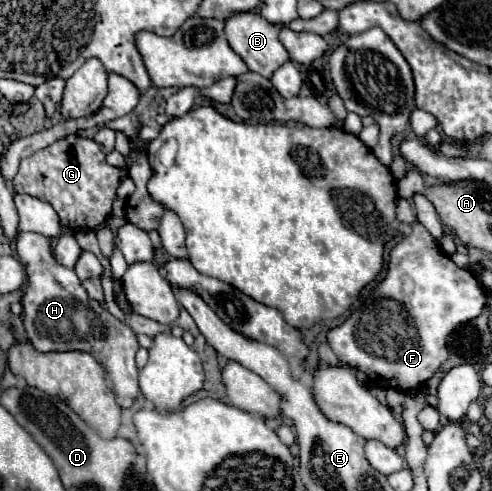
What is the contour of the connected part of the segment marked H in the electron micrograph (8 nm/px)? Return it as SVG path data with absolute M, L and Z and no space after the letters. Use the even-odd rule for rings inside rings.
M20 232L16 240L20 262L28 274L24 294L24 330L30 342L40 352L82 350L92 354L106 370L108 386L118 396L122 408L130 408L138 396L138 366L134 356L138 352L136 334L130 326L116 320L96 300L88 298L74 270L60 266L52 252L50 240L36 232Z

